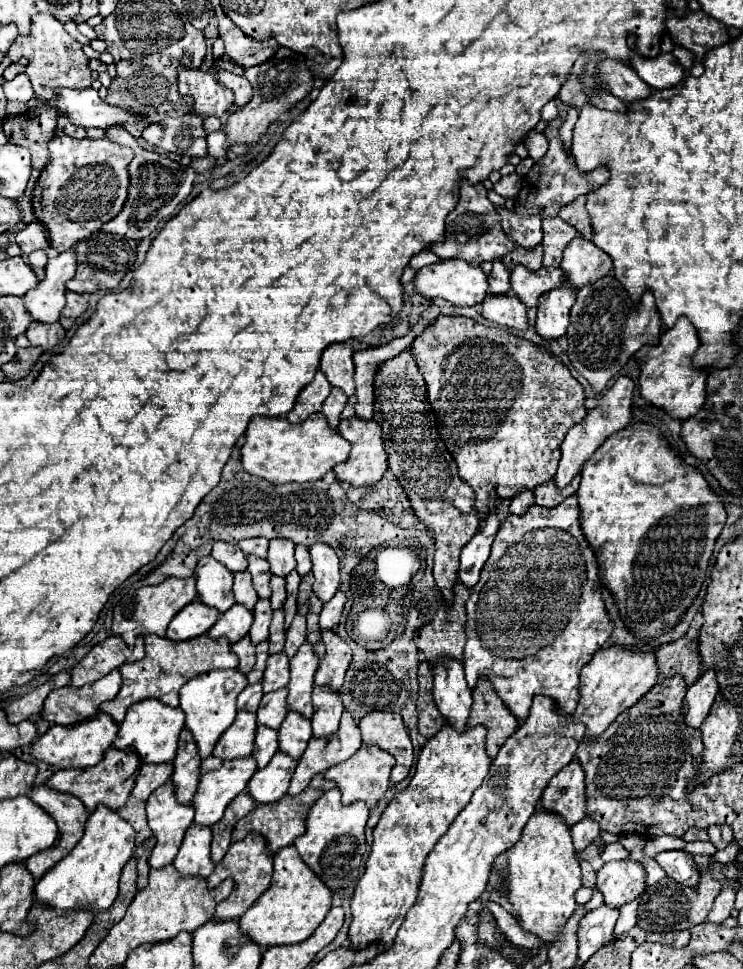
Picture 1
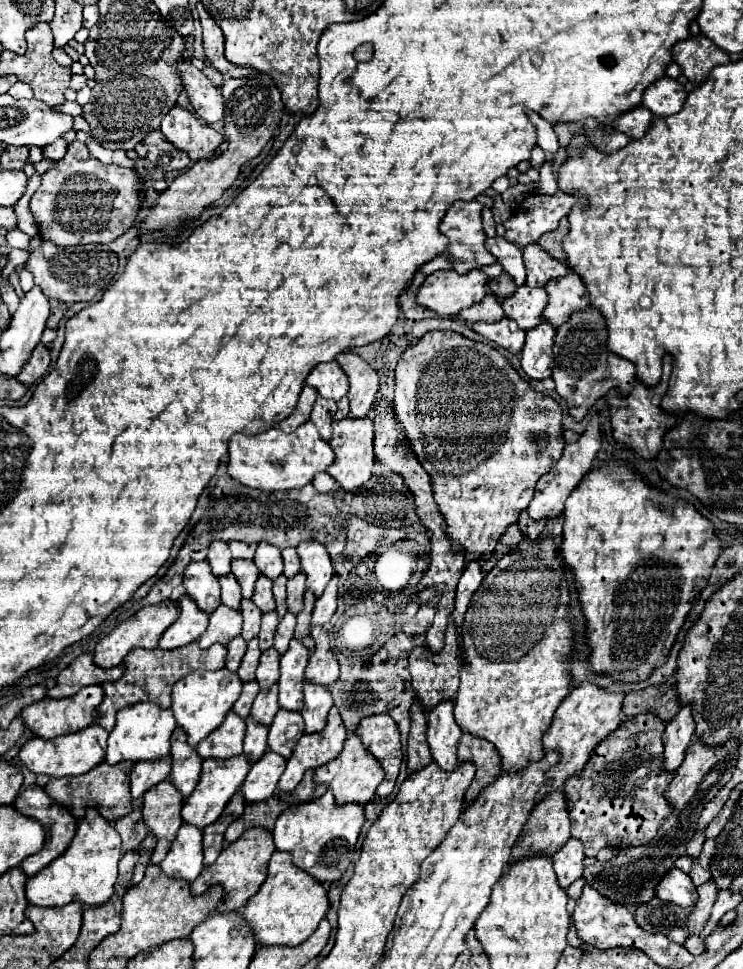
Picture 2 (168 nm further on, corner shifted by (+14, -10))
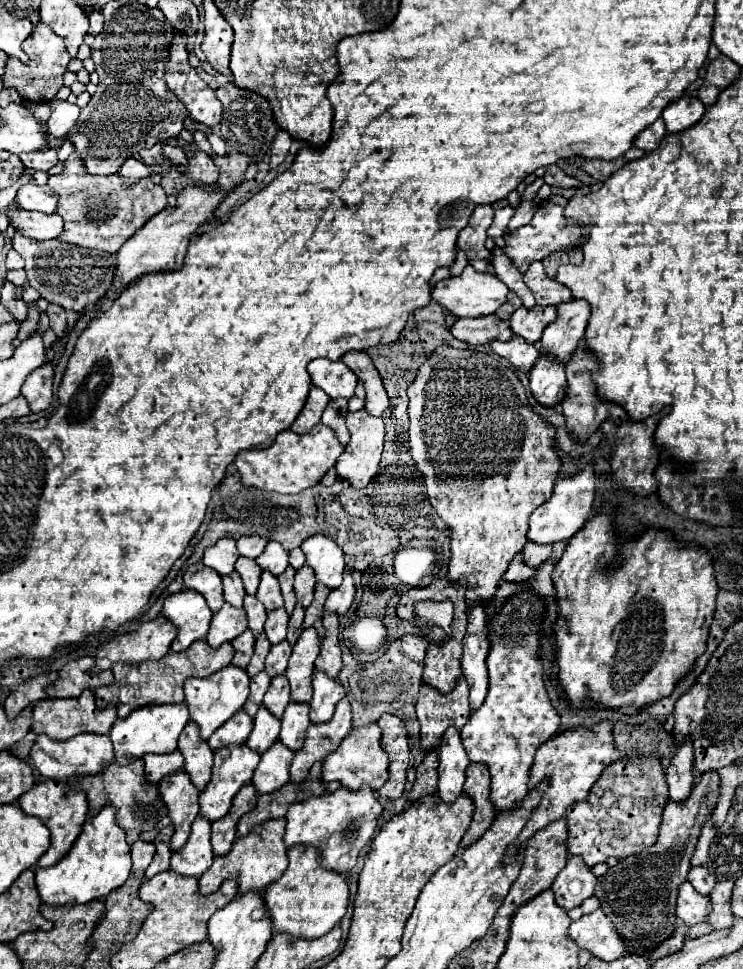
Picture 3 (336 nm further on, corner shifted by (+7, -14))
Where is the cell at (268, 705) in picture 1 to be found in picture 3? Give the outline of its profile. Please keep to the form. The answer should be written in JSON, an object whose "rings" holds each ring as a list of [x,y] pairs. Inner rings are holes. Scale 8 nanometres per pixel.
{"rings":[[[280,674],[278,678],[272,678],[270,688],[268,688],[266,696],[264,696],[264,706],[266,706],[276,718],[282,718],[288,702],[290,702],[290,686],[288,686],[286,676]]]}

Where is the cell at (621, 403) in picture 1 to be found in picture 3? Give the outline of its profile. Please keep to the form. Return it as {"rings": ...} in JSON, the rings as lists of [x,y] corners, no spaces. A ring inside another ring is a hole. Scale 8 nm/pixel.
{"rings":[[[590,466],[576,476],[556,480],[552,498],[538,506],[530,516],[530,528],[526,534],[528,542],[536,544],[554,544],[560,540],[568,542],[586,524],[592,510],[592,502],[594,502],[594,470]]]}

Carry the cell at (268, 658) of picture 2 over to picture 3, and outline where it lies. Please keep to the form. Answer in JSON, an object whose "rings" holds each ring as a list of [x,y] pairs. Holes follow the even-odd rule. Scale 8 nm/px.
{"rings":[[[282,640],[280,644],[274,644],[266,656],[266,672],[274,678],[286,672],[288,666],[288,658],[290,658],[292,646],[288,644],[288,640]]]}

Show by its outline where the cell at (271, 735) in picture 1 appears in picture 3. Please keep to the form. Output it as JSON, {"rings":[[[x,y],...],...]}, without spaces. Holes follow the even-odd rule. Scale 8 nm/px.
{"rings":[[[260,706],[254,718],[254,730],[250,732],[246,744],[254,752],[264,754],[278,740],[278,734],[280,734],[280,720],[274,714],[270,714],[266,706]]]}

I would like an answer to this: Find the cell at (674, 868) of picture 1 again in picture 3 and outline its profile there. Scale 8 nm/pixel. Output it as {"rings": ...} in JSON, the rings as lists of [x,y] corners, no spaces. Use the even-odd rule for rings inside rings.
{"rings":[[[686,880],[684,886],[680,886],[678,892],[678,904],[676,904],[676,916],[686,924],[694,926],[700,922],[706,922],[706,916],[712,912],[712,904],[708,896],[698,894],[692,884]]]}

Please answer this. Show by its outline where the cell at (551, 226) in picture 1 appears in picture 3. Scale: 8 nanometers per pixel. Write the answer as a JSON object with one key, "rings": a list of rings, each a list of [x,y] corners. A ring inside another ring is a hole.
{"rings":[[[534,262],[528,272],[524,274],[524,282],[530,288],[530,292],[536,298],[538,306],[560,306],[562,302],[570,302],[572,296],[568,294],[568,288],[556,284],[554,278],[548,278],[544,274],[542,262]]]}

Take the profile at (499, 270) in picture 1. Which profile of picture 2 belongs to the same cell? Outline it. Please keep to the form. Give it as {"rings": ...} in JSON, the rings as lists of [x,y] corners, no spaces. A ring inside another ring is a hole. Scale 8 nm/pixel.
{"rings":[[[487,292],[481,302],[477,302],[475,306],[471,306],[469,310],[463,310],[459,316],[461,316],[465,322],[473,324],[473,322],[479,322],[479,320],[483,320],[483,322],[495,322],[495,320],[503,318],[505,314],[503,314],[501,302],[495,298],[495,294]]]}

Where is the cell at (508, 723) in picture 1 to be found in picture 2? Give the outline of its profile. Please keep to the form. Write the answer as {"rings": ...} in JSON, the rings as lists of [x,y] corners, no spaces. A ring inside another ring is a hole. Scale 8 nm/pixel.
{"rings":[[[463,732],[459,740],[457,756],[459,756],[459,762],[473,760],[477,766],[477,774],[471,786],[467,788],[467,800],[473,800],[477,796],[477,790],[481,790],[481,786],[489,786],[489,782],[493,782],[493,778],[501,772],[499,752],[491,742],[479,736],[473,736],[469,732]]]}

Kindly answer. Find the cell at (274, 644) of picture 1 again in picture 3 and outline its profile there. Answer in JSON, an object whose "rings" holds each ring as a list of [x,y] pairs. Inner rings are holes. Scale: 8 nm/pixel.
{"rings":[[[276,608],[276,610],[268,612],[264,632],[266,632],[270,644],[282,642],[286,638],[286,628],[288,628],[288,614],[284,608]]]}

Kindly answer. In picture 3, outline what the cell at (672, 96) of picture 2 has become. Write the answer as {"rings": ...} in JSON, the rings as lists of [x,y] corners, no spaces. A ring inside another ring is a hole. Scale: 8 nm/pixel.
{"rings":[[[684,94],[680,100],[666,106],[666,110],[662,112],[662,120],[666,122],[666,130],[670,134],[676,134],[700,122],[704,112],[706,112],[706,106],[698,98],[690,98]]]}

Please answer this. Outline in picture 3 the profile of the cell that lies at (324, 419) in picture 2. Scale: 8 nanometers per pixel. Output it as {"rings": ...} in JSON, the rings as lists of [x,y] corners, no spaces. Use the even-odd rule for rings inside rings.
{"rings":[[[338,398],[338,400],[330,400],[324,414],[322,414],[322,424],[330,426],[338,440],[346,446],[350,442],[350,434],[348,434],[348,428],[346,428],[346,414],[348,414],[348,400],[346,398]]]}

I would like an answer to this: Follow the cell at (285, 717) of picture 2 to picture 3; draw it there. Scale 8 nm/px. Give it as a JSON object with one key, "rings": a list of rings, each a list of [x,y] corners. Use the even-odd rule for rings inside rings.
{"rings":[[[290,702],[286,706],[286,712],[282,716],[282,730],[280,730],[280,742],[284,742],[290,750],[300,750],[304,744],[304,732],[310,726],[308,718],[308,704],[298,704]]]}

